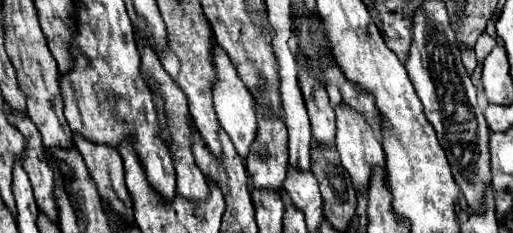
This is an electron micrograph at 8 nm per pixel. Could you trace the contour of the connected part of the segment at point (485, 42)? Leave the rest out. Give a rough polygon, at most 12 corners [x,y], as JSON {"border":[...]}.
{"border":[[485,32],[475,44],[477,66],[483,64],[487,54],[497,42]]}

